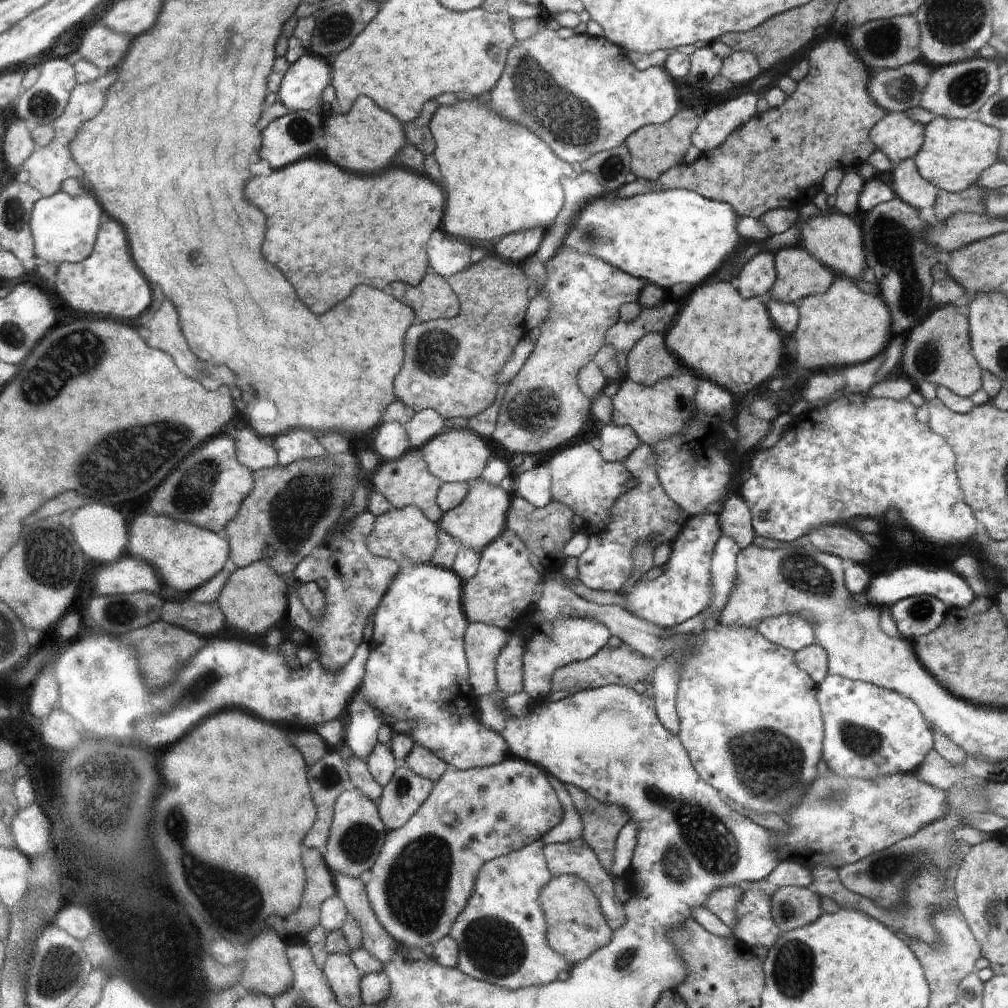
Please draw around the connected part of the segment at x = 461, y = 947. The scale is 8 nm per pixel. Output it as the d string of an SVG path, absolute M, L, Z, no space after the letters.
M538 840L508 855L495 857L483 865L477 878L478 888L474 888L474 896L470 896L470 908L461 913L462 920L458 920L458 924L453 925L454 932L449 933L453 942L456 942L456 968L474 979L510 991L546 985L556 981L560 972L570 971L573 966L570 960L549 945L542 892L550 884L552 874L545 862L544 844Z

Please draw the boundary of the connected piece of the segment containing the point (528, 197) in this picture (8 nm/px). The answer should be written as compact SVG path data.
M460 98L456 106L440 106L436 110L430 133L436 141L433 156L442 171L446 196L450 196L450 212L446 212L446 224L442 224L449 236L471 242L494 242L514 232L548 228L561 215L566 204L562 179L576 177L577 173L530 130L493 114L478 100Z

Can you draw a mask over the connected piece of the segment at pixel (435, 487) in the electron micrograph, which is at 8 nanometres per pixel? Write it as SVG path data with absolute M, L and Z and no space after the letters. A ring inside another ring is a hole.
M411 449L399 460L380 462L372 476L374 490L384 496L393 509L414 506L421 510L433 523L440 523L444 518L441 506L437 504L437 496L444 482L429 472L429 464L425 461L421 449Z

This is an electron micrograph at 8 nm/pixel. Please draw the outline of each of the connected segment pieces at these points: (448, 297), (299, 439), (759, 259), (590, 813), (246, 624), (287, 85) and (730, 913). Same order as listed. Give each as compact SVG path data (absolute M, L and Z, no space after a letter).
M434 271L428 272L426 278L417 286L398 282L386 288L398 301L418 312L418 320L434 320L434 318L455 318L460 312L460 298L453 292L448 280Z
M304 430L286 432L271 440L277 451L278 467L286 467L300 460L326 461L329 458L322 444L310 432Z
M763 249L740 269L735 285L742 296L762 296L773 289L777 283L775 252Z
M566 785L565 788L572 798L574 809L579 813L582 839L593 849L604 868L613 867L617 837L630 822L628 813L625 809L597 802L576 786Z
M258 561L231 574L218 601L219 608L224 612L230 626L246 632L248 636L262 636L286 614L286 606L289 606L286 584L266 562Z
M306 54L290 66L285 79L281 81L278 99L290 112L312 110L310 106L320 100L322 90L330 82L330 66L317 55Z
M722 888L711 893L707 901L707 910L710 910L723 924L730 929L736 929L738 923L737 908L743 898L744 889Z

